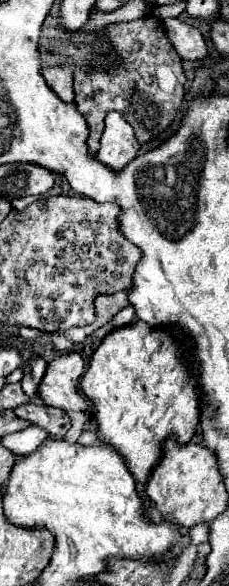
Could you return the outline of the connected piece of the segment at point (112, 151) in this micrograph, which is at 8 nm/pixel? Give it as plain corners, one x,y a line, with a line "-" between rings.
118,113
106,115
106,129
100,139
100,151
96,159
104,163
112,171
122,171
136,155
140,143
132,131
132,127

